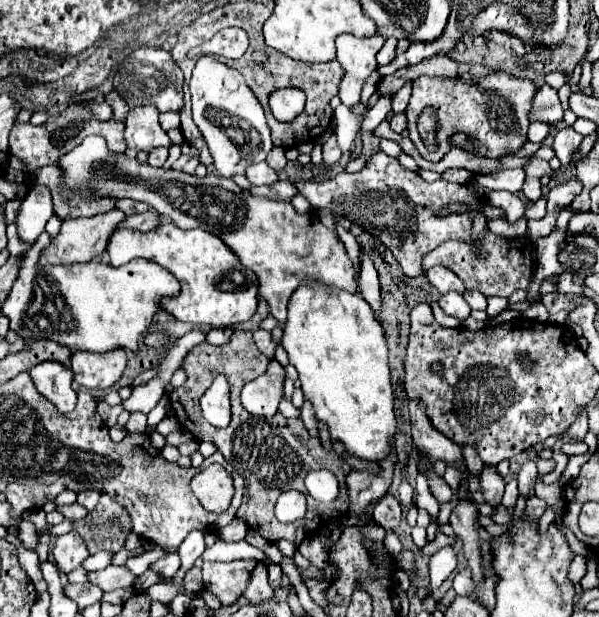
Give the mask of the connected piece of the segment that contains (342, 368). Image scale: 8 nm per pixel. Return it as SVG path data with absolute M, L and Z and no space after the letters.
M302 282L290 296L288 318L284 322L282 348L290 356L290 364L298 370L304 398L314 404L316 418L326 422L332 438L342 440L346 450L364 460L382 460L390 452L390 440L396 434L394 390L388 370L388 346L382 324L374 318L372 308L362 296L326 286L322 282Z

